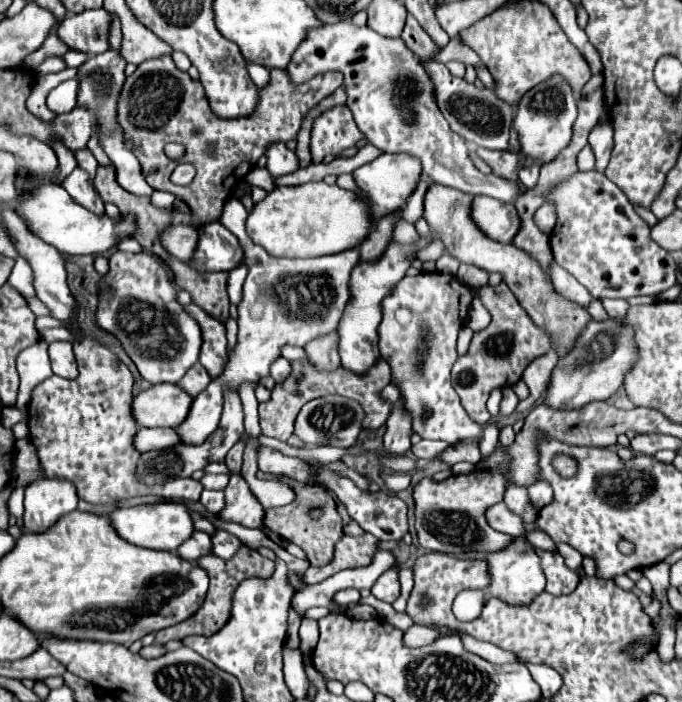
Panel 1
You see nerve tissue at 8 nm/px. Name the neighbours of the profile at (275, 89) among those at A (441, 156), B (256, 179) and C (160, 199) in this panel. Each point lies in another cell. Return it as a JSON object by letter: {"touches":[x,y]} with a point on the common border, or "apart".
{"A":{"touches":[314,75]},"B":{"touches":[249,171]},"C":{"touches":[166,191]}}

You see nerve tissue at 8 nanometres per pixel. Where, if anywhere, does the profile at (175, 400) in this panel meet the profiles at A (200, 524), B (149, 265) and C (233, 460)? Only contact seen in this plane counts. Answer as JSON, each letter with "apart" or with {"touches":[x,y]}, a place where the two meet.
{"A":"apart","B":{"touches":[164,382]},"C":"apart"}

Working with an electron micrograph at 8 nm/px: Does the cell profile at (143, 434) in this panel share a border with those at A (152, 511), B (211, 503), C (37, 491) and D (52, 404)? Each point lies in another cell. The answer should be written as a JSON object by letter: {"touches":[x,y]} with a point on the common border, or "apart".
{"A":"apart","B":"apart","C":"apart","D":{"touches":[132,442]}}

